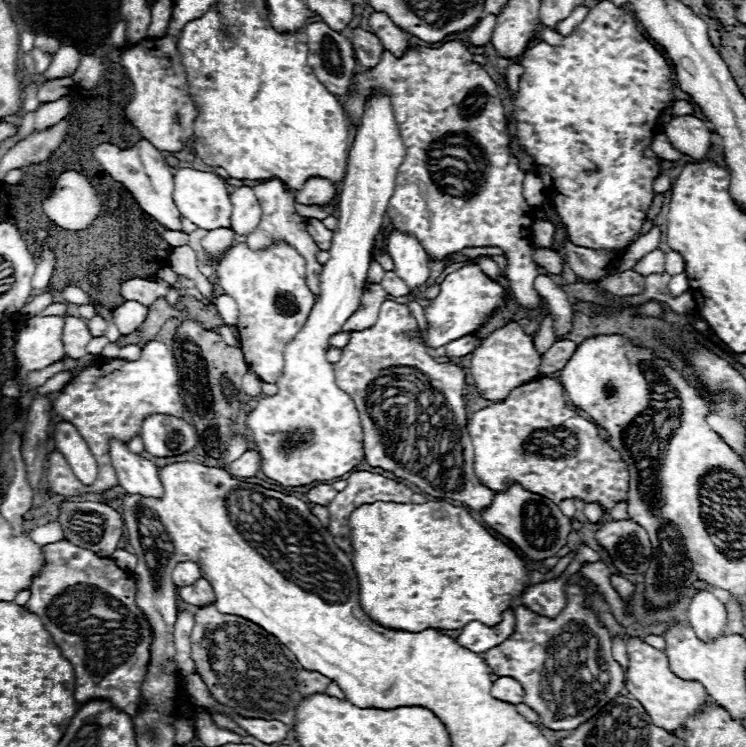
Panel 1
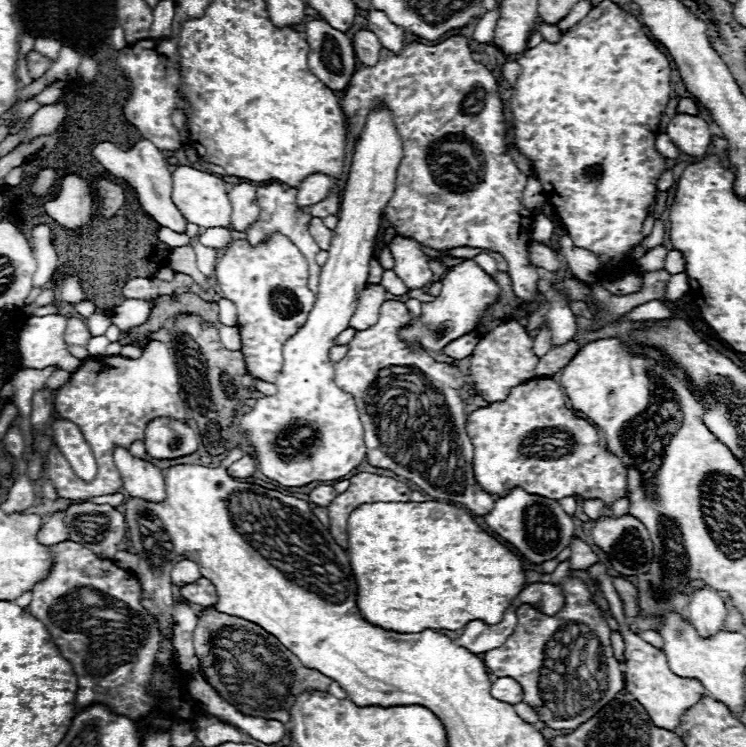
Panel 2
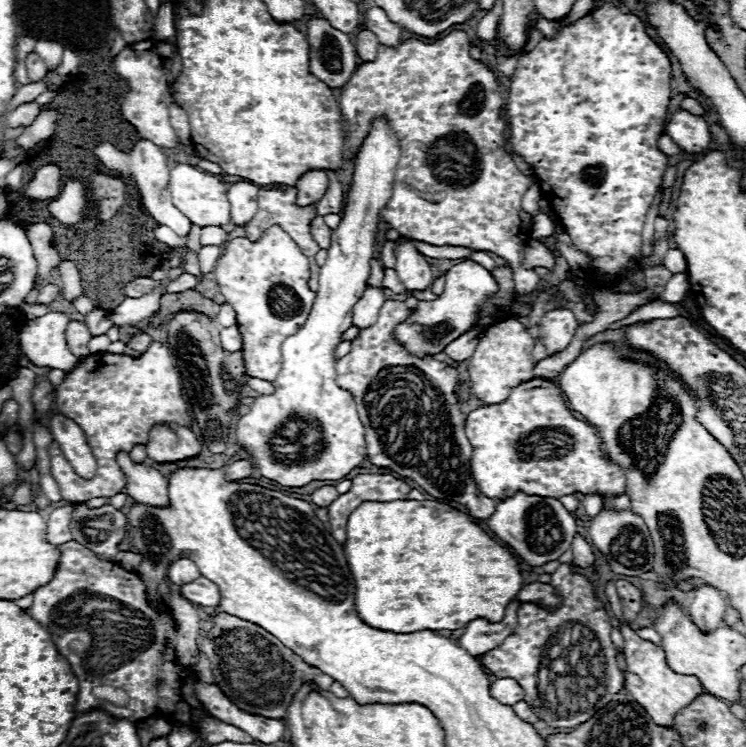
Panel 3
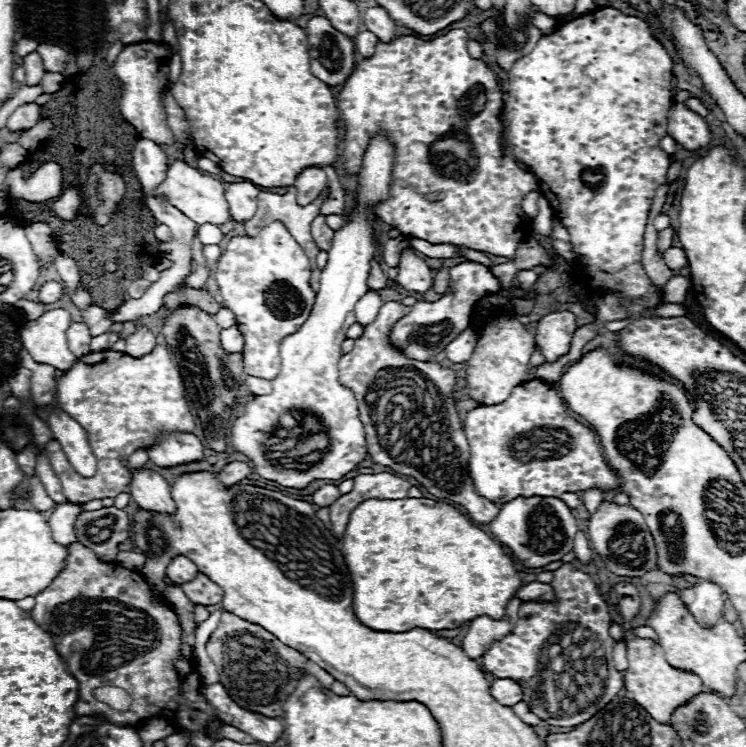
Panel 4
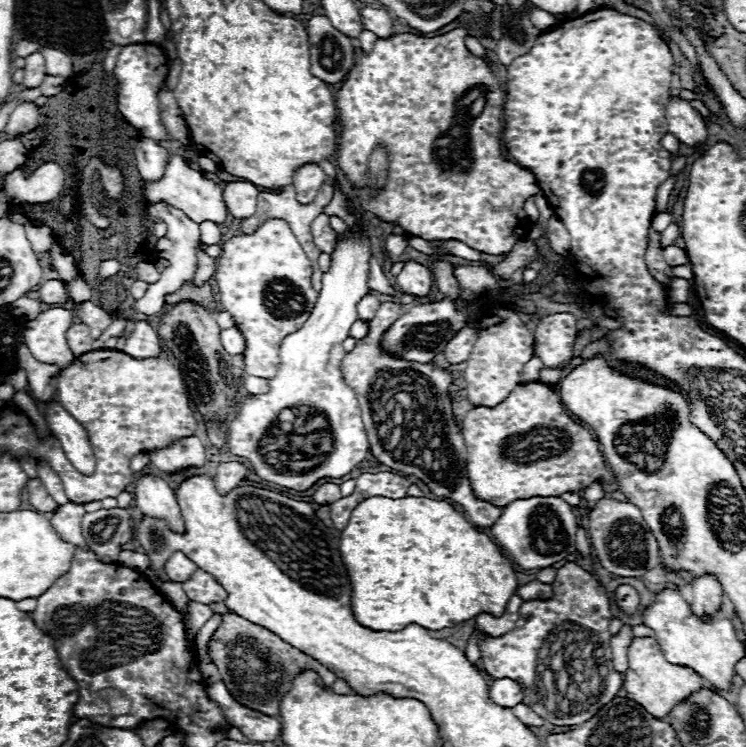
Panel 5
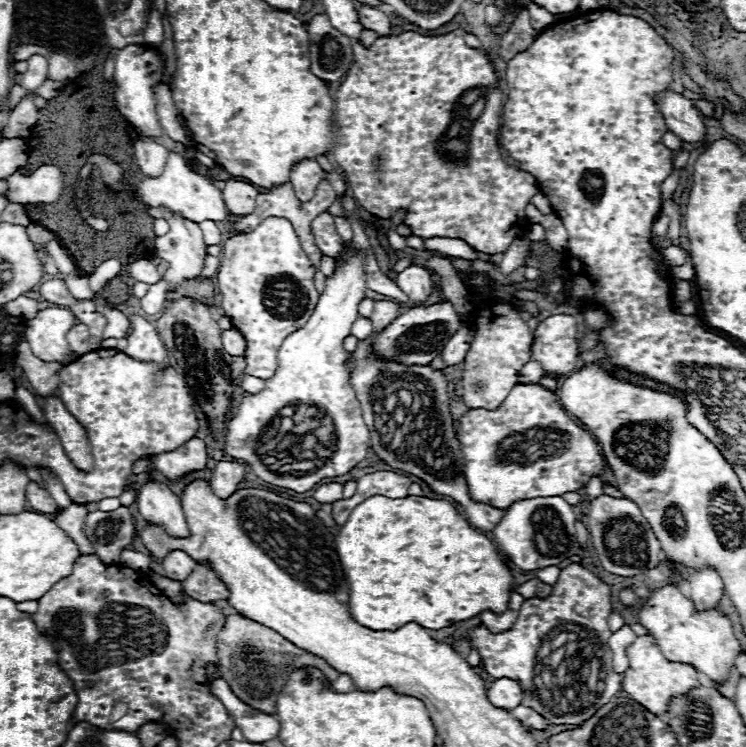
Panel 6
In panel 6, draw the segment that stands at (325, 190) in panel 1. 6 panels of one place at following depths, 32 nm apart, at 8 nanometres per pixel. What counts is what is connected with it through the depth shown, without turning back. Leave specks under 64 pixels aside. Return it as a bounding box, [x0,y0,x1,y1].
[290,160,326,202]

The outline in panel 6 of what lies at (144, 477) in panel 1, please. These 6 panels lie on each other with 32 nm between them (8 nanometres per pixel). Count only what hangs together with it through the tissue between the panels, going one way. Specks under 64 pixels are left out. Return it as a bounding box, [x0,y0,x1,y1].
[138,480,190,538]

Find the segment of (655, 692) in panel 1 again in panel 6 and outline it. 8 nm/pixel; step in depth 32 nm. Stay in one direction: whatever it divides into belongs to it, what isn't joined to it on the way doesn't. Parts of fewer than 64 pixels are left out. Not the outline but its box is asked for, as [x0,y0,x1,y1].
[622,636,700,716]

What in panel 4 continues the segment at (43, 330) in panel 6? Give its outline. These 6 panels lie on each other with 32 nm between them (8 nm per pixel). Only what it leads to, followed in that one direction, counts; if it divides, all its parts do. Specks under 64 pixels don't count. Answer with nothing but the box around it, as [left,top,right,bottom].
[20,310,76,370]

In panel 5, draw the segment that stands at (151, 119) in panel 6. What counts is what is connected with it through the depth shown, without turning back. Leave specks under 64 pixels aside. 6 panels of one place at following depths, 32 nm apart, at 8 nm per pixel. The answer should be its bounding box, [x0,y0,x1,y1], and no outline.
[114,44,170,140]

